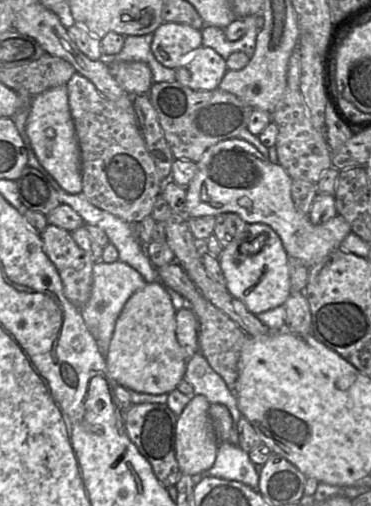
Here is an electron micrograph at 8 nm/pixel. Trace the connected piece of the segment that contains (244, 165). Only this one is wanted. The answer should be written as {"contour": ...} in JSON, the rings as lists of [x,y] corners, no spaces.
{"contour":[[[240,138],[220,141],[209,147],[197,162],[196,174],[186,187],[184,216],[215,217],[223,213],[235,213],[247,224],[266,224],[279,236],[289,257],[298,258],[307,268],[311,268],[332,251],[341,250],[341,242],[351,232],[351,227],[340,215],[322,224],[311,223],[309,216],[298,211],[294,205],[291,196],[292,180],[280,164],[272,163],[249,142]]]}

